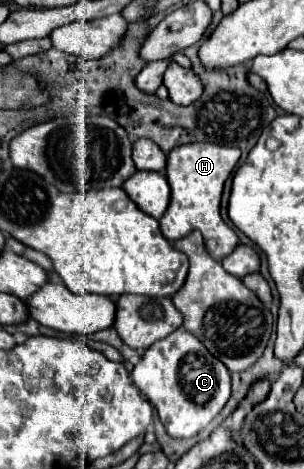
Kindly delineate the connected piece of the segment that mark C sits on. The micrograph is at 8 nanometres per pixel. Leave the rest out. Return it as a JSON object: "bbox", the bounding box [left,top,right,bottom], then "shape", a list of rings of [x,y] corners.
{"bbox":[130,327,230,437],"shape":[[[184,327],[148,347],[130,373],[134,385],[156,407],[172,437],[192,437],[202,431],[228,403],[230,371]]]}

